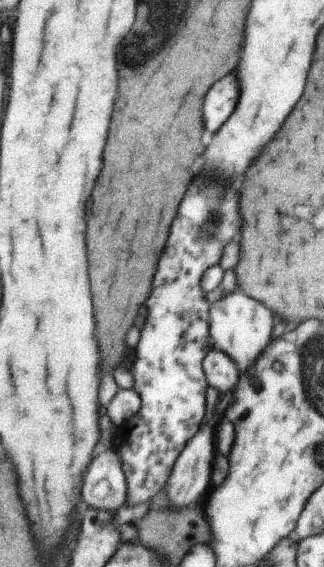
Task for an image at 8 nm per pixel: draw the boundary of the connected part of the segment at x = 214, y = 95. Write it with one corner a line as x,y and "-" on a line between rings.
230,73
224,77
224,81
218,81
212,87
212,93
208,93
208,101
204,105
204,117
206,127
216,133
236,111
240,99
240,83
236,73

